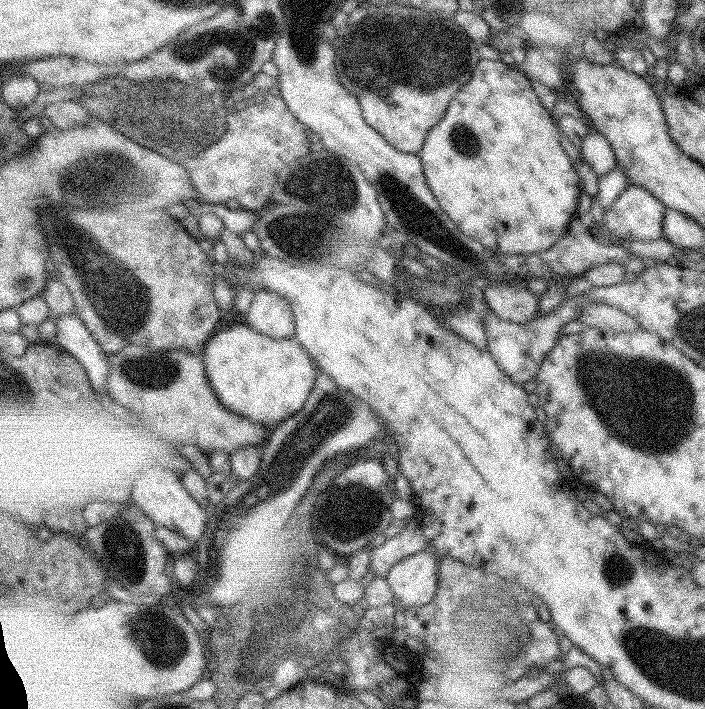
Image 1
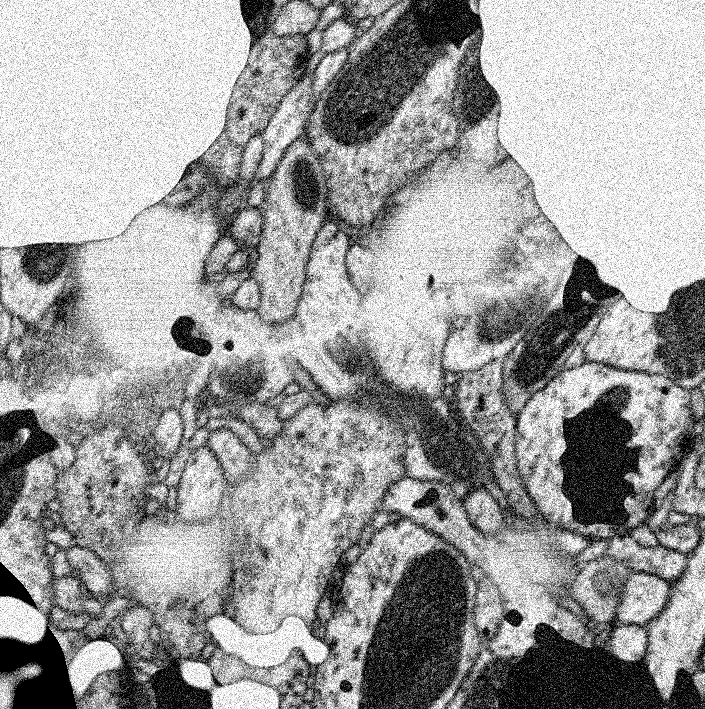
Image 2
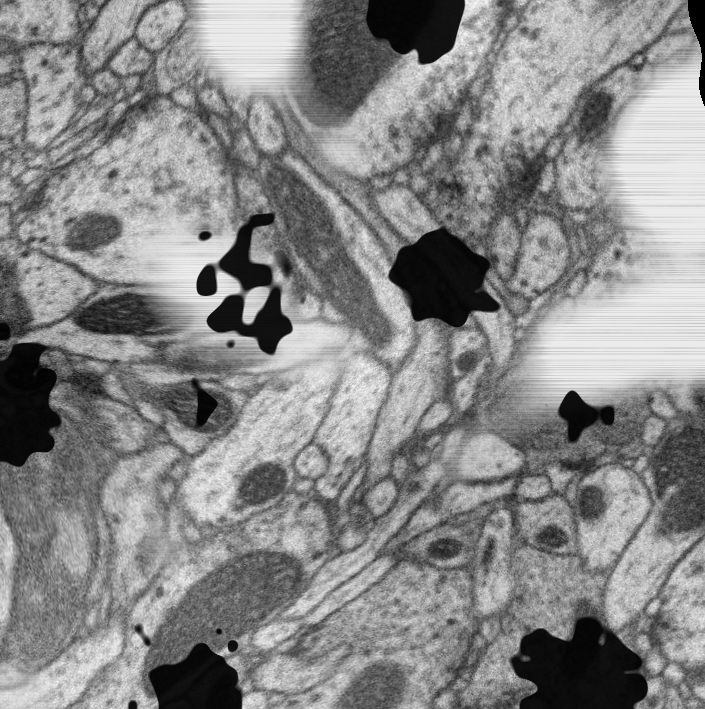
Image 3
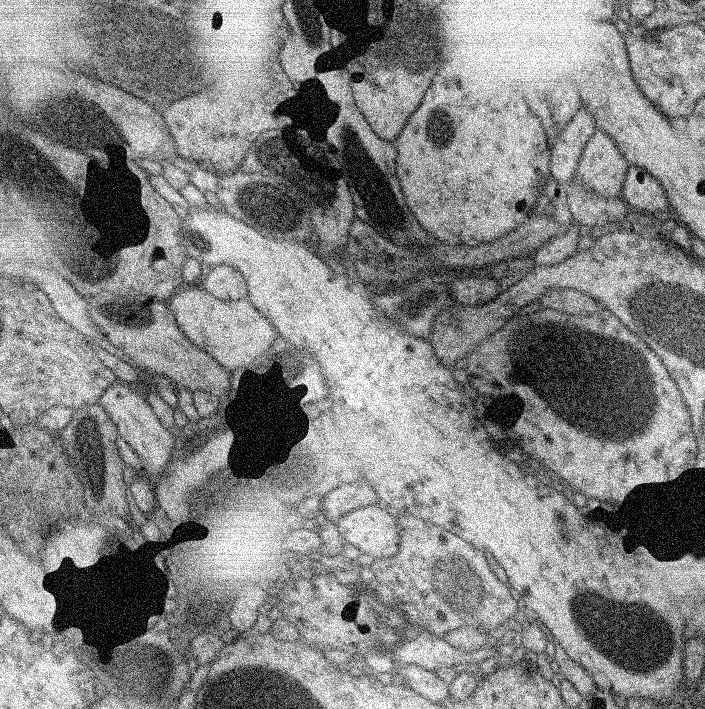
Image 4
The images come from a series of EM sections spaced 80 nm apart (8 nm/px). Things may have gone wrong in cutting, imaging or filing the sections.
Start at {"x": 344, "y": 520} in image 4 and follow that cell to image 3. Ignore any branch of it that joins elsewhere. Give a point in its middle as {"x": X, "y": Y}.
{"x": 544, "y": 249}

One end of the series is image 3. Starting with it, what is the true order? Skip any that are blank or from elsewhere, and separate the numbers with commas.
3, 2, 4, 1

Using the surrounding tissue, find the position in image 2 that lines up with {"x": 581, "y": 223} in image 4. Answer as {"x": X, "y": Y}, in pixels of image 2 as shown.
{"x": 572, "y": 586}

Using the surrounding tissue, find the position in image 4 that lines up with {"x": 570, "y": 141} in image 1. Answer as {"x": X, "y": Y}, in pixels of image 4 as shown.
{"x": 537, "y": 105}

